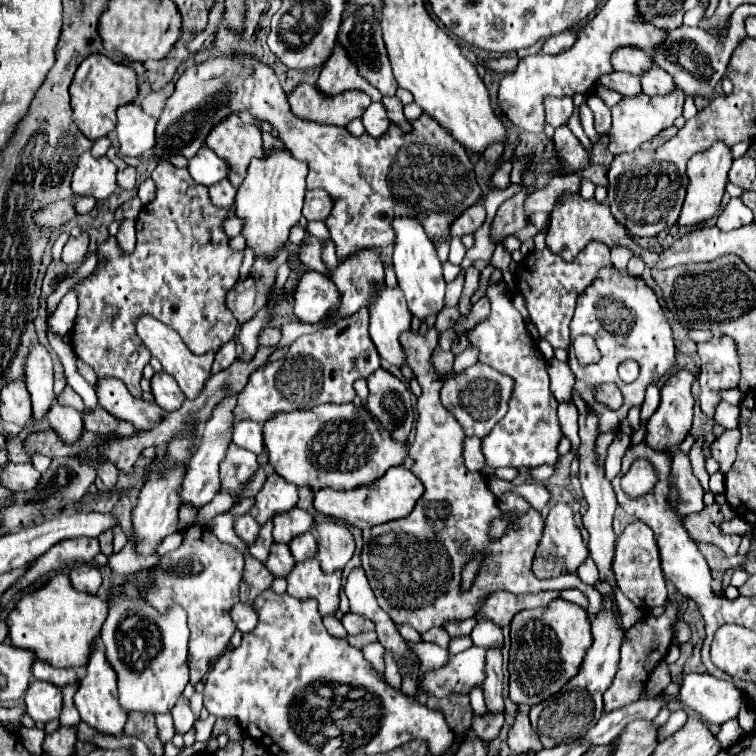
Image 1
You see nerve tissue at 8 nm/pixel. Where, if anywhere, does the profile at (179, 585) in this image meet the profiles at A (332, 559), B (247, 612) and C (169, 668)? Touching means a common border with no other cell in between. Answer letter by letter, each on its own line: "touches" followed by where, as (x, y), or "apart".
A: apart
B: touches (231, 617)
C: touches (188, 629)

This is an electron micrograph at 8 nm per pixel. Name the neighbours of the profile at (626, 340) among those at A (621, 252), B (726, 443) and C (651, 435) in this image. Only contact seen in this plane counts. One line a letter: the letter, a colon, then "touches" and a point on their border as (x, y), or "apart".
A: touches (617, 269)
B: apart
C: touches (667, 377)

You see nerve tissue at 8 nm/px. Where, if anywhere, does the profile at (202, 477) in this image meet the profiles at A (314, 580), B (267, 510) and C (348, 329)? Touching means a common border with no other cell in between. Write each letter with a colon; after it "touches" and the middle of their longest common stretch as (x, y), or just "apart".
A: apart
B: apart
C: touches (235, 405)

